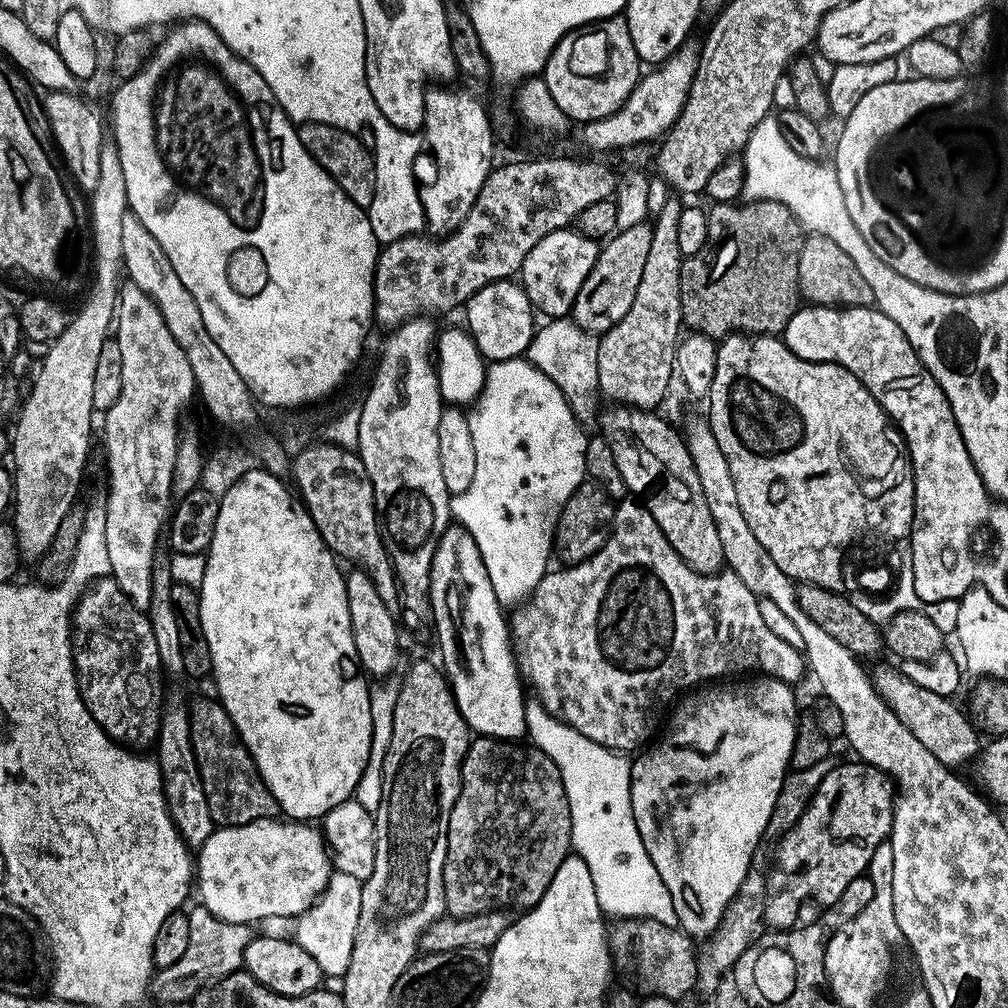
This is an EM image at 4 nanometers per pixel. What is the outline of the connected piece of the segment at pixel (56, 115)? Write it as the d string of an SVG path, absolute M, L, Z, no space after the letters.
M71 91L49 92L43 97L44 112L52 127L52 139L58 149L63 167L68 167L70 175L76 179L78 187L84 194L90 194L98 186L98 166L100 155L106 143L106 128L100 125L96 112L84 100L71 96Z

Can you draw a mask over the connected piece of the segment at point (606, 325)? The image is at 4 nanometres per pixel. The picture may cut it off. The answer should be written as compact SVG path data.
M645 222L621 228L603 241L598 258L572 303L570 318L579 328L593 334L603 334L626 318L626 310L630 310L634 294L638 294L638 282L642 282L642 269L646 267L651 237L652 224Z

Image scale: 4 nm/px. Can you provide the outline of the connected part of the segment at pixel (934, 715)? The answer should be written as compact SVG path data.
M896 666L871 669L870 675L876 693L888 703L890 710L894 710L898 722L902 722L902 726L906 726L906 730L910 730L910 734L914 734L914 738L918 738L918 742L922 742L922 746L926 746L926 750L930 750L930 754L938 758L938 762L956 770L959 769L959 764L977 759L982 748L982 743L980 744L979 738L976 737L977 725L969 719L966 712L964 717L964 712L955 704L955 699L917 686L916 683L910 682L910 678L903 676Z

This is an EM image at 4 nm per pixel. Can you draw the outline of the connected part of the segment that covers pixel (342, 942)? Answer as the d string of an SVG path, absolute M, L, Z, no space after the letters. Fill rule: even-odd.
M333 871L328 884L316 901L302 915L295 917L294 939L314 962L318 962L325 977L342 978L350 966L350 954L354 950L354 934L358 934L358 914L362 914L362 890L364 885L351 874Z

